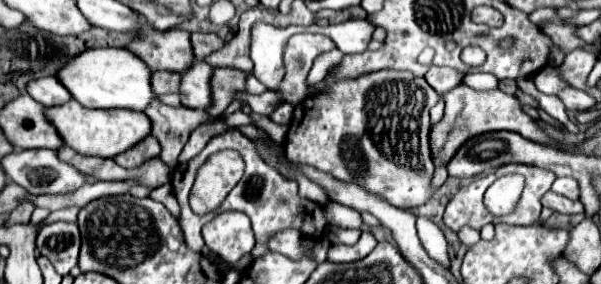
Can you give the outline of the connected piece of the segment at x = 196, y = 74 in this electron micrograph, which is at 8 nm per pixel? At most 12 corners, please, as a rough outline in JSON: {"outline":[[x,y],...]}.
{"outline":[[197,61],[181,77],[181,103],[209,109],[213,67]]}

